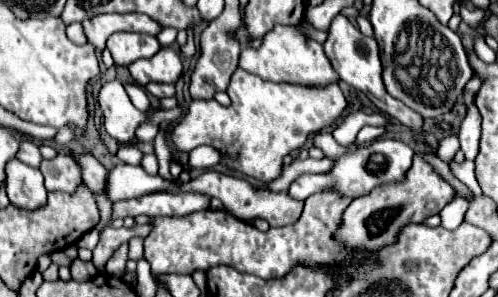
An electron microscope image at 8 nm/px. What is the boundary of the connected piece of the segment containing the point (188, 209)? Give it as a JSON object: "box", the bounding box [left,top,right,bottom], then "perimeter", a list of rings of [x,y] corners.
{"box":[111,192,209,222],"perimeter":[[[157,192],[151,196],[141,196],[135,200],[121,200],[113,204],[111,222],[117,218],[127,216],[185,216],[197,210],[209,208],[207,196],[197,194],[169,194],[169,192]]]}

